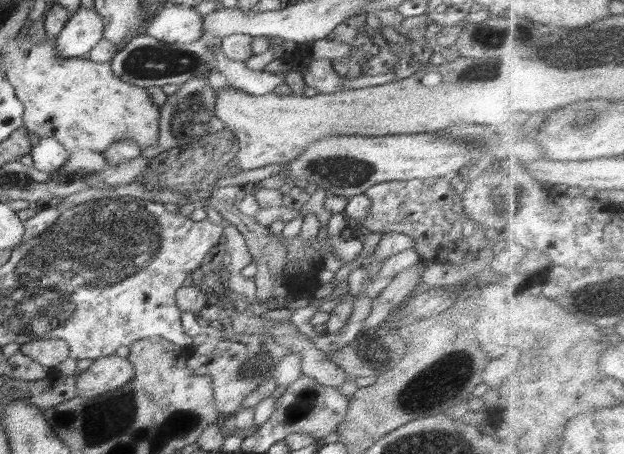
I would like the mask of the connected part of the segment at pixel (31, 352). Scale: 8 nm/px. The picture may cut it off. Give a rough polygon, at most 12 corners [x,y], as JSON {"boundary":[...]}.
{"boundary":[[57,338],[21,344],[19,352],[47,368],[70,357],[69,345]]}

